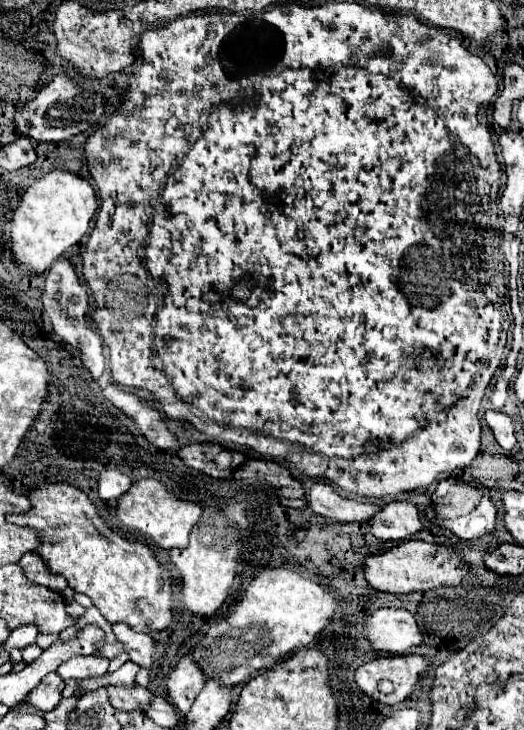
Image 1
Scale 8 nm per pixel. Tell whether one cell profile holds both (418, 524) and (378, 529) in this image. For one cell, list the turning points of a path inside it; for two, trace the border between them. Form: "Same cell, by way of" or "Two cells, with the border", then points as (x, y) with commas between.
Same cell, by way of (400, 524), (387, 532)

